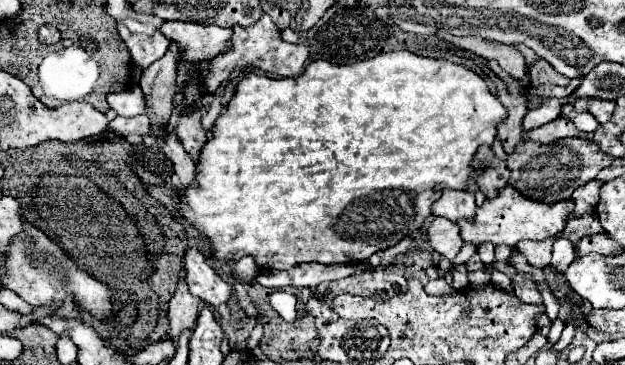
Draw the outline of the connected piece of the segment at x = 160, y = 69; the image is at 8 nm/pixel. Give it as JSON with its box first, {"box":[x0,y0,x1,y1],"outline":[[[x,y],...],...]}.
{"box":[140,46,178,136],"outline":[[[170,46],[170,50],[156,60],[146,72],[142,72],[140,88],[146,98],[146,114],[150,116],[150,122],[154,126],[154,134],[162,136],[162,126],[168,124],[170,114],[174,110],[172,98],[176,94],[174,88],[174,74],[178,66],[178,46]]]}

